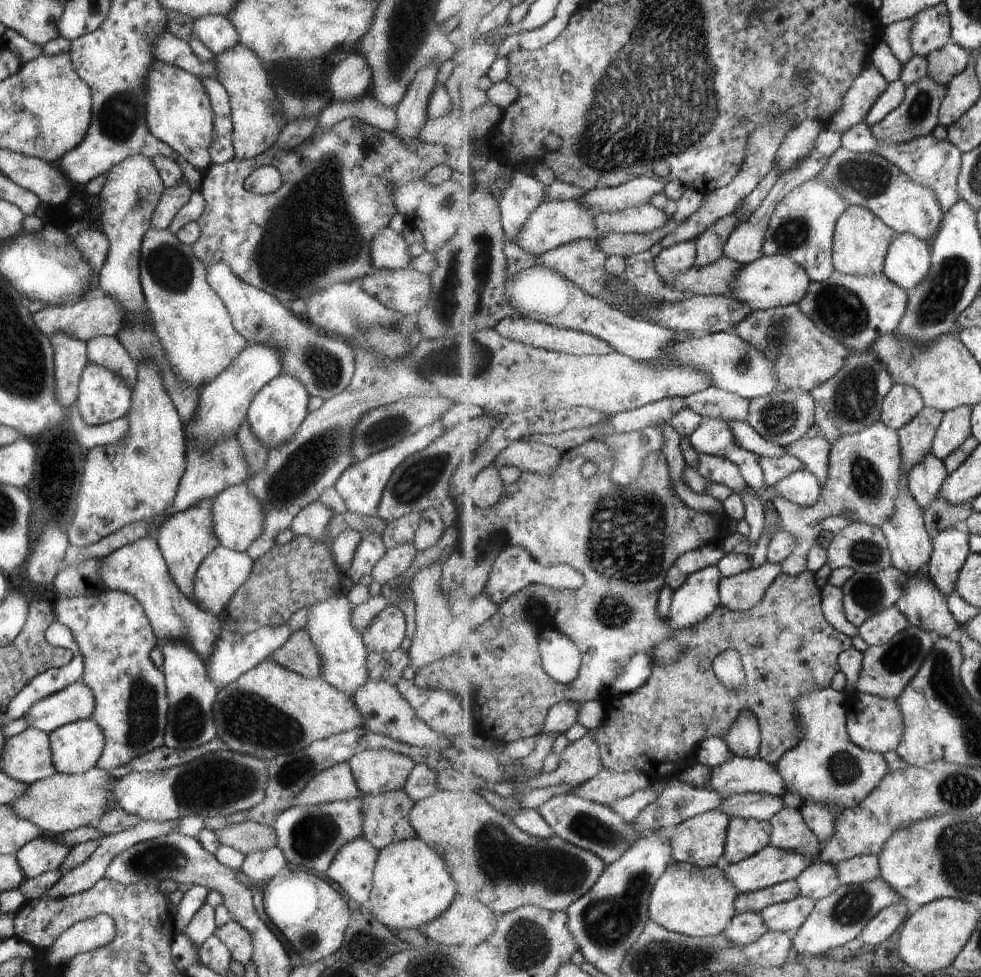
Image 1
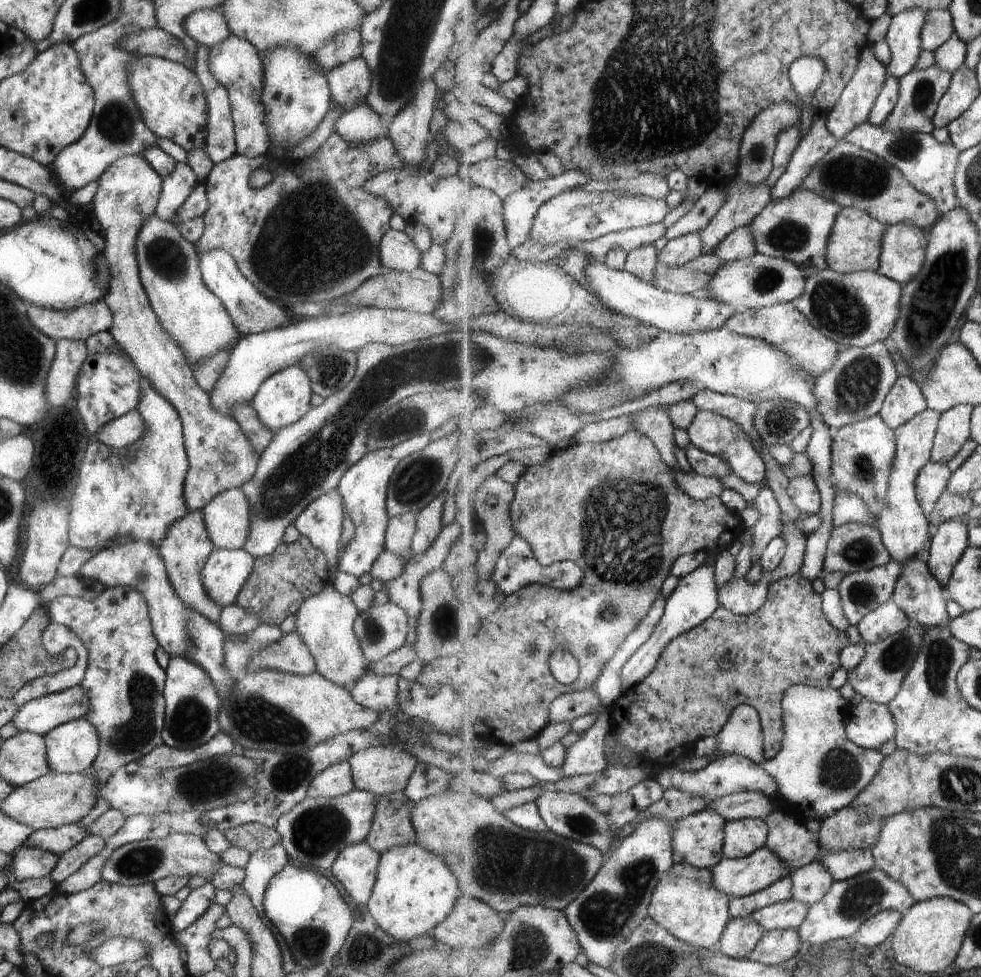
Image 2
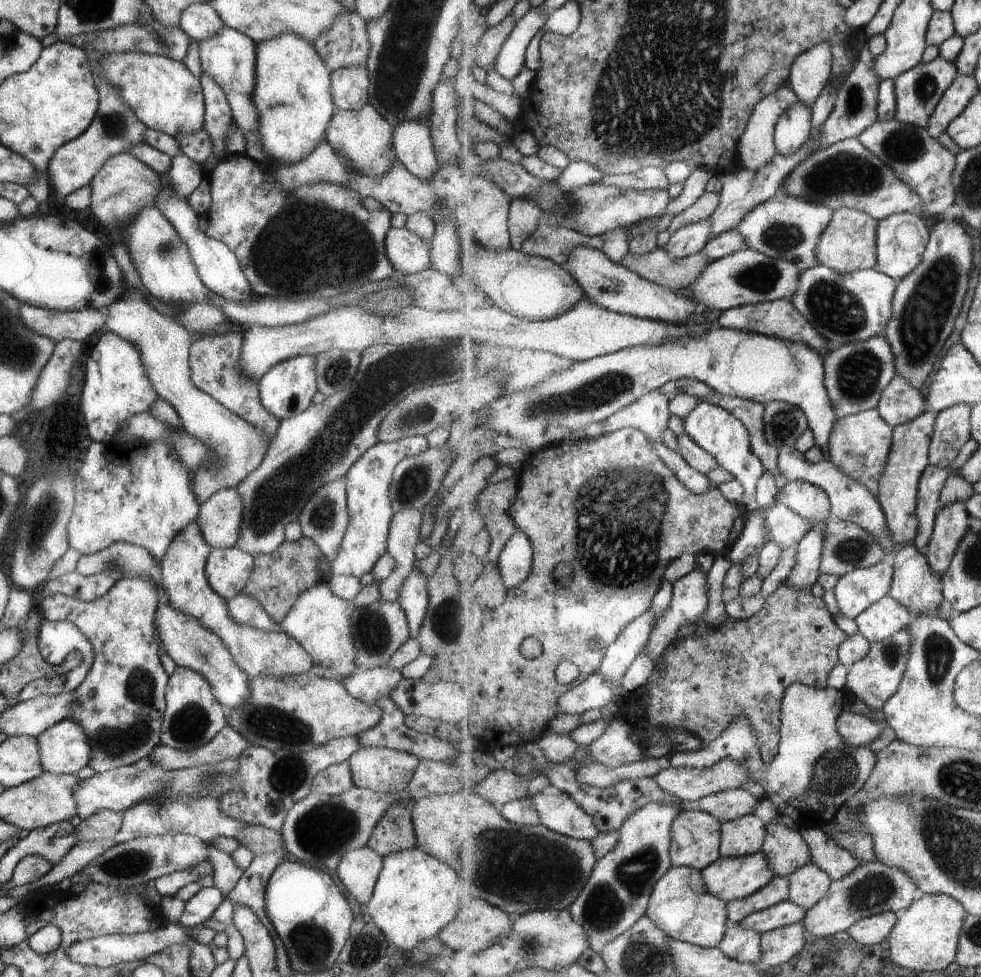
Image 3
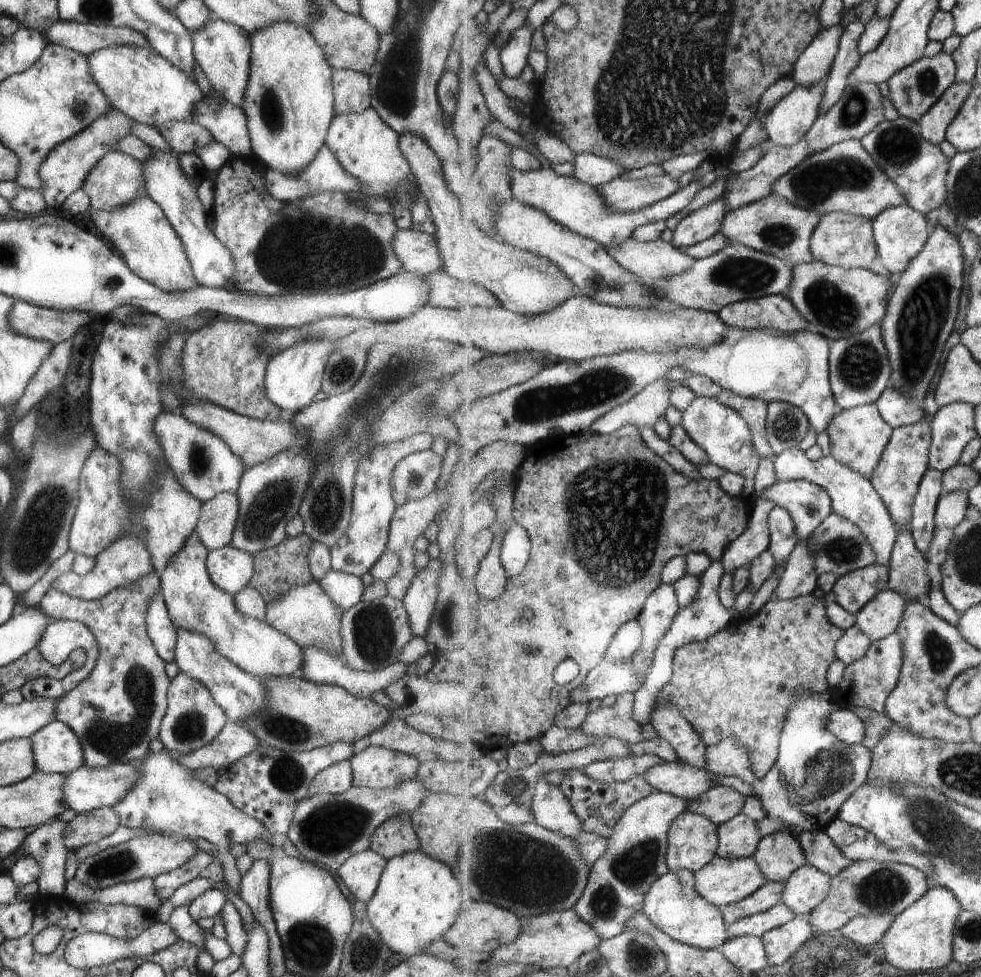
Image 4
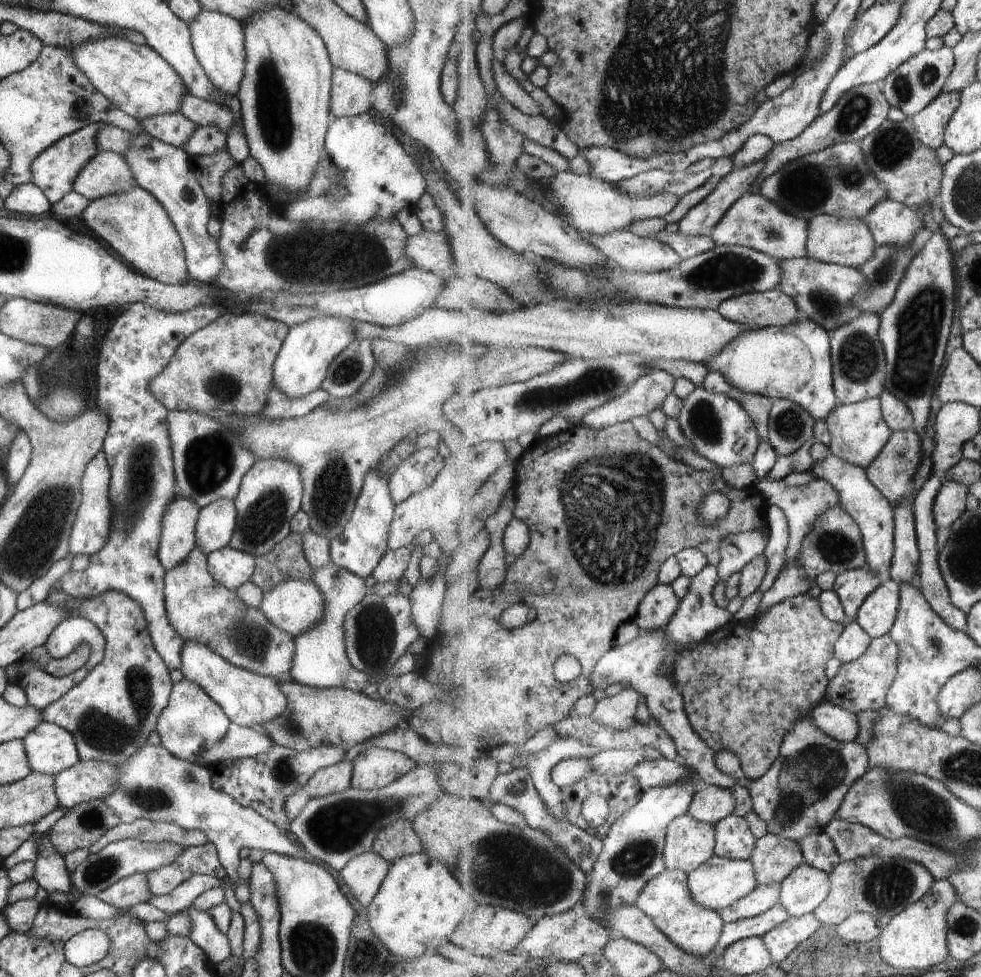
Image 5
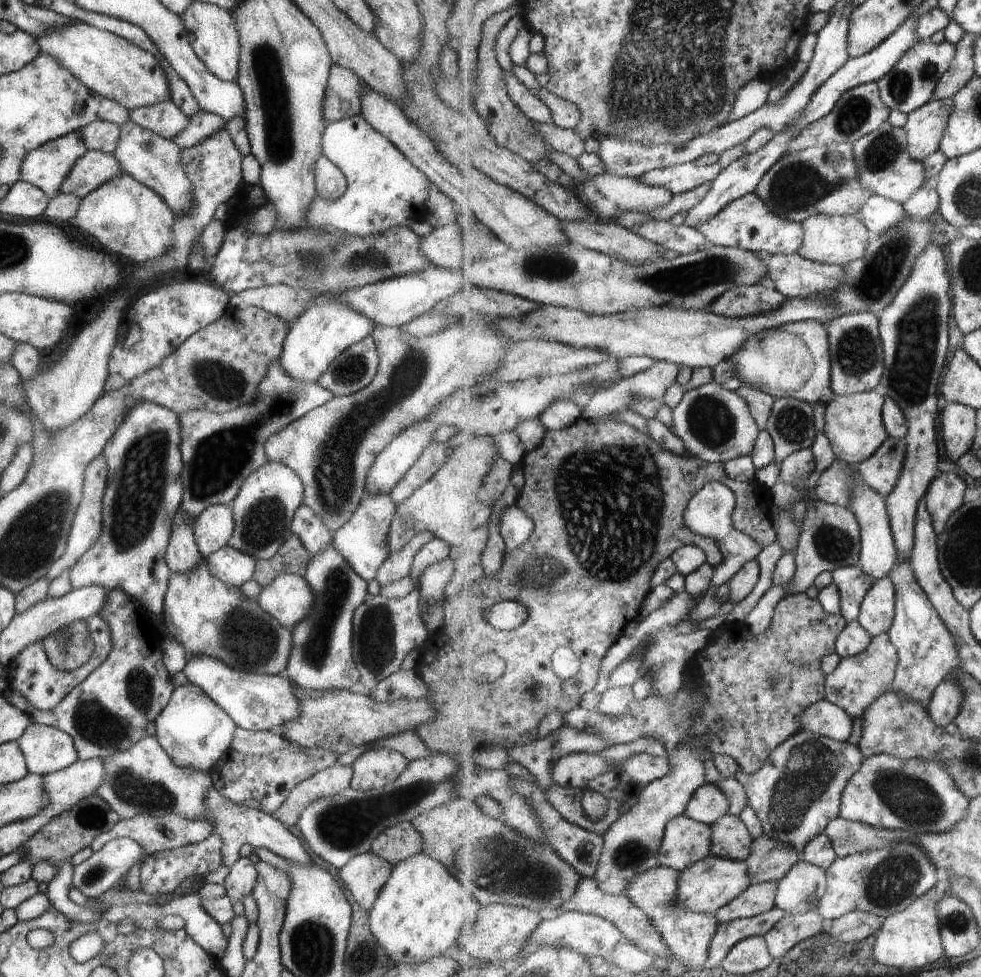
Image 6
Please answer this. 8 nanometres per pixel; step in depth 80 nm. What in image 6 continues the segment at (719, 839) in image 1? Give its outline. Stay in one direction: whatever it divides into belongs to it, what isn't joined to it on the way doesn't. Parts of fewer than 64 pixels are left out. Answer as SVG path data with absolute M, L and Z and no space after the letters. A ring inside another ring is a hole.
M686 815L673 818L665 830L659 848L661 867L685 872L711 855L713 847L712 828Z

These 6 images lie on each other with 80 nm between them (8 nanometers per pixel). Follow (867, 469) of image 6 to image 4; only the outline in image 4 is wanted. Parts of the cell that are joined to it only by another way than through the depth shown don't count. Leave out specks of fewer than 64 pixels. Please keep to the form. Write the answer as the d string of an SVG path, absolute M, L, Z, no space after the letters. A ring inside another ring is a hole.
M931 411L923 420L912 425L894 429L892 439L884 452L880 466L876 468L871 482L887 505L899 529L912 526L912 508L920 491L921 481L930 467L930 447L932 446Z

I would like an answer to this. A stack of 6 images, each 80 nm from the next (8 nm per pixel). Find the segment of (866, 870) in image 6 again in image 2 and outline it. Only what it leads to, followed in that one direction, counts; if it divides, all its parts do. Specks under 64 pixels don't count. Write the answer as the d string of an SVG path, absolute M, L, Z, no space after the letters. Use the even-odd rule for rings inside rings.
M875 867L867 874L833 884L832 890L821 902L810 906L798 933L803 945L822 947L832 940L853 938L860 931L861 925L880 912L891 909L905 914L916 903L906 886L893 880L884 870Z

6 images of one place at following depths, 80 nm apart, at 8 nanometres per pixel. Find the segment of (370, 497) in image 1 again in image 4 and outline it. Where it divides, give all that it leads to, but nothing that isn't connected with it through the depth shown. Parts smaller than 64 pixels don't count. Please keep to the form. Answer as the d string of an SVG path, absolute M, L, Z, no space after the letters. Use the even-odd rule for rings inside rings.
M415 433L401 440L375 445L358 460L354 468L347 528L343 531L341 538L329 548L331 569L360 577L377 562L382 552L386 550L390 520L397 507L390 489L392 468L401 460L401 457L429 449L433 437L429 433Z

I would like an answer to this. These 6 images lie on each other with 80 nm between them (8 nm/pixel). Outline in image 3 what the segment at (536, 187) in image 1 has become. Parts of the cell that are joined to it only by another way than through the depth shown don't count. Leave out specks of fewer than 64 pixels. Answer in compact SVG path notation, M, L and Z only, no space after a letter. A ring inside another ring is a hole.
M571 161L558 179L554 180L564 191L573 192L575 189L594 185L605 179L607 174L597 166L587 161ZM513 199L510 204L508 229L512 248L521 250L525 240L537 232L543 218L543 210L535 199Z

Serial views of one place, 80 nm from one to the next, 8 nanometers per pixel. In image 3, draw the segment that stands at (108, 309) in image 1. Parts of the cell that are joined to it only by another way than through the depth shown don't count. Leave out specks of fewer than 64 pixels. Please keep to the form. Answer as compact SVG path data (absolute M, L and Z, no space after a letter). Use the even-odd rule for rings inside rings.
M20 303L18 315L30 331L56 343L63 339L85 341L95 330L101 330L107 312L95 309L54 311Z

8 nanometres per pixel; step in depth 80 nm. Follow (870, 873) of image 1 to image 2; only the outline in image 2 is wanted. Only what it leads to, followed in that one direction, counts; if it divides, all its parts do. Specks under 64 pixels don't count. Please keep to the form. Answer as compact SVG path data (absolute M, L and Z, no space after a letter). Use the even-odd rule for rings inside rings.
M855 849L841 852L824 852L819 858L832 872L836 882L848 881L874 870L876 862L871 850Z

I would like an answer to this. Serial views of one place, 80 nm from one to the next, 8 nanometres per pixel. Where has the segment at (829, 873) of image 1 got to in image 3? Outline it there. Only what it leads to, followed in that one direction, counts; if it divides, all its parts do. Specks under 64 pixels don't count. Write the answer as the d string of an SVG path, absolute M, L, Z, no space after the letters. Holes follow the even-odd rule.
M813 861L788 876L790 880L789 901L806 908L808 912L821 902L832 887L832 877Z

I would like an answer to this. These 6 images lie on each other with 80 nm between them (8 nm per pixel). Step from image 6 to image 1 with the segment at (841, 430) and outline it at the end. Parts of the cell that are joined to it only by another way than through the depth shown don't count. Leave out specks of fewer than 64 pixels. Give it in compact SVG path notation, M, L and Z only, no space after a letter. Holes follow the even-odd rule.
M882 420L861 432L834 441L827 480L821 485L821 496L815 506L803 508L786 498L772 496L772 503L784 522L783 529L792 532L796 538L793 554L782 562L783 572L797 576L808 570L809 551L817 542L824 521L833 515L845 517L849 522L882 527L896 513L900 482L906 476L904 468L899 433Z

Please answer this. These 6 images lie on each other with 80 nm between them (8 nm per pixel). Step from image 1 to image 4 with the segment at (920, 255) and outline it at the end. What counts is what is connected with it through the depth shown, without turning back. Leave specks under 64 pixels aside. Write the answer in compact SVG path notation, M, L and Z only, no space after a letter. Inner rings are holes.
M903 205L888 208L887 211L883 211L875 220L872 220L872 223L878 246L878 262L891 276L898 277L911 266L911 261L914 261L925 248L930 237L930 222L918 210L909 205Z

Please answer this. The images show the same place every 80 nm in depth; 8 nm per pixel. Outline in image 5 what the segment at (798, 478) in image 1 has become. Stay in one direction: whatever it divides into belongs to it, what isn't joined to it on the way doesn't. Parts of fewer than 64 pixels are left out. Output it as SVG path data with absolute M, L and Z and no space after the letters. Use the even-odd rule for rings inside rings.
M764 479L763 481L759 481L755 487L761 492L761 496L768 501L770 506L779 506L785 512L785 516L787 516L790 530L790 544L787 550L787 561L785 562L785 566L783 566L783 570L785 570L787 564L791 560L795 560L797 555L799 555L805 538L809 536L809 532L812 532L816 525L817 516L821 516L823 512L828 512L829 508L840 506L841 498L839 498L839 492L829 482L818 479L813 479L808 484L795 487L787 486L783 480L775 482L775 480Z

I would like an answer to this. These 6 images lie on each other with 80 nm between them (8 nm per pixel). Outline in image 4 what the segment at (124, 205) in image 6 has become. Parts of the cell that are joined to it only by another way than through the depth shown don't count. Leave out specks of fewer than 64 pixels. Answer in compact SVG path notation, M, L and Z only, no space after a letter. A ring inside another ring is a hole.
M148 196L132 200L114 211L90 207L90 220L99 232L115 246L124 263L135 276L165 292L191 290L199 285L192 273L182 242L165 218L161 208Z

